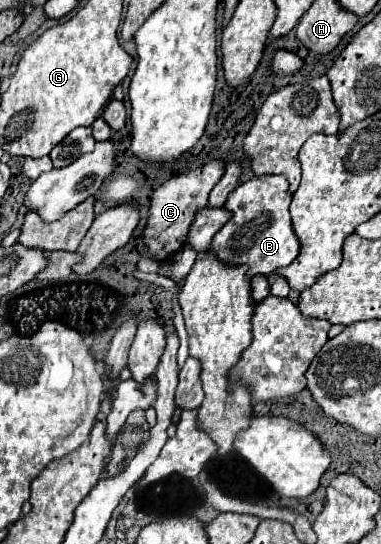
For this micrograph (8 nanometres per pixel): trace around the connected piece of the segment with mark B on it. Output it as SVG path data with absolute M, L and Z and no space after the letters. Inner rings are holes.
M276 175L252 177L250 181L238 185L224 203L224 207L232 213L232 219L212 239L210 253L216 255L220 263L226 263L230 267L248 265L248 277L254 277L258 273L268 277L276 269L290 265L296 259L300 247L296 235L292 233L292 221L288 211L292 197L286 193L286 189L286 179ZM264 215L268 215L268 221L260 223Z

